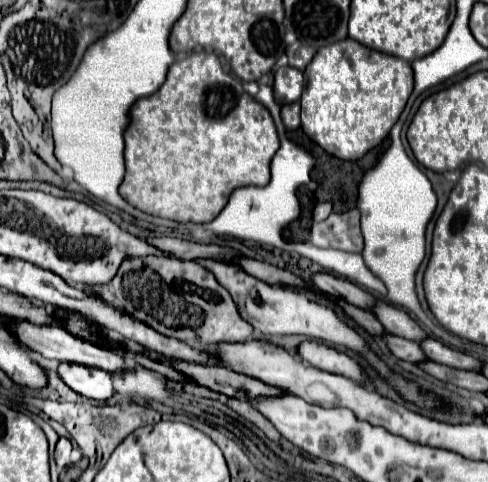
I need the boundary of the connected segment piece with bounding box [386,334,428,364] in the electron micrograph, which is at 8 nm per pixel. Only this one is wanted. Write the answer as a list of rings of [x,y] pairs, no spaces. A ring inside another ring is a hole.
[[[388,334],[386,342],[388,342],[388,348],[392,350],[392,354],[400,360],[406,360],[406,362],[412,362],[412,364],[422,364],[422,362],[428,360],[428,356],[420,348],[420,344],[412,342],[412,340],[402,340],[402,338]]]

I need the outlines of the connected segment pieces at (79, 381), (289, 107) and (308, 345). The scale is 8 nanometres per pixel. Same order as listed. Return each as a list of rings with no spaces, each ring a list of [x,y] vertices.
[[[60,362],[58,376],[64,380],[64,384],[68,388],[72,388],[74,392],[78,392],[86,398],[92,398],[92,400],[104,402],[114,394],[110,374],[100,368],[72,364],[72,362]]]
[[[284,104],[282,106],[282,120],[288,130],[296,130],[300,126],[300,104]]]
[[[312,340],[300,344],[298,356],[302,360],[306,360],[308,364],[320,368],[320,370],[328,370],[328,372],[334,372],[334,374],[342,374],[342,376],[348,376],[348,378],[358,380],[358,382],[364,382],[366,380],[366,374],[358,366],[356,360],[352,360],[344,352],[338,352],[334,348],[326,348],[326,346],[316,344]]]

